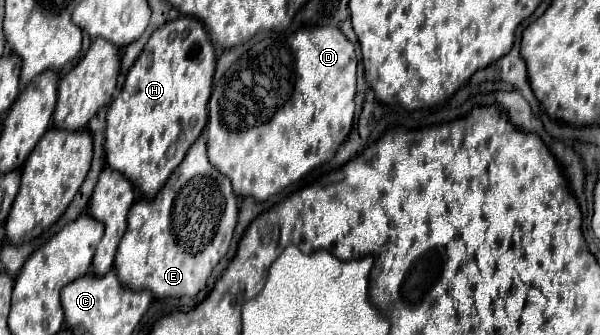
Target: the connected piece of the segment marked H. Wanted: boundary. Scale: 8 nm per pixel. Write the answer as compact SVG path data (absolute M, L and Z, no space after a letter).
M177 17L155 29L147 41L143 53L137 57L135 65L129 69L125 85L119 97L111 103L107 111L107 131L105 131L105 159L107 165L127 179L131 179L139 191L147 197L155 197L157 191L167 183L167 177L179 167L189 147L201 135L207 123L207 103L213 89L215 73L215 49L209 39L207 29L195 17Z

